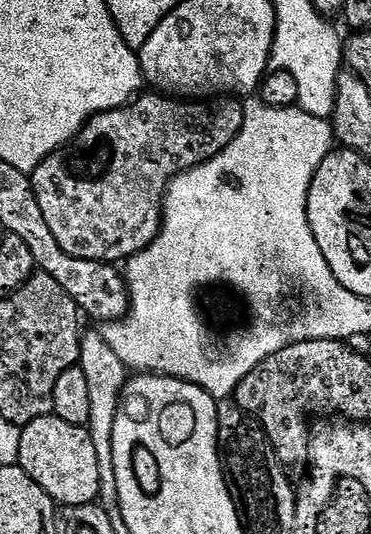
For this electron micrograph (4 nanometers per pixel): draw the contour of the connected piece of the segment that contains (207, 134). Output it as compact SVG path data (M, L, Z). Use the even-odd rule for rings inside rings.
M153 90L138 95L123 108L97 113L82 126L76 137L58 149L57 152L51 153L31 173L35 198L39 202L39 210L43 210L43 219L46 220L47 226L51 226L51 234L55 234L55 242L59 242L59 246L64 252L71 254L71 258L83 258L100 264L116 265L117 260L125 262L130 256L139 254L161 233L161 213L165 206L165 191L169 189L170 180L174 176L180 176L183 172L198 168L203 162L215 158L215 154L219 154L224 148L231 146L231 142L239 134L244 121L245 104L240 99L219 96L216 98L197 98L190 102L185 98L170 98Z

